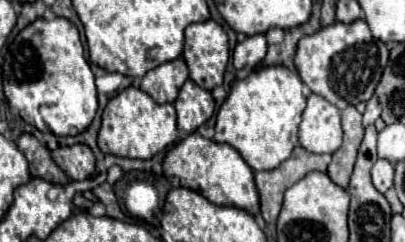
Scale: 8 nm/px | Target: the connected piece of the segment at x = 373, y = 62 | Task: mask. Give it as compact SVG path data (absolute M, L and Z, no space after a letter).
M355 20L351 24L335 22L299 40L295 66L301 80L315 94L323 96L339 110L343 110L349 104L357 106L359 102L367 102L373 96L375 86L379 84L383 68L387 64L387 54L387 46L371 36L365 20Z

